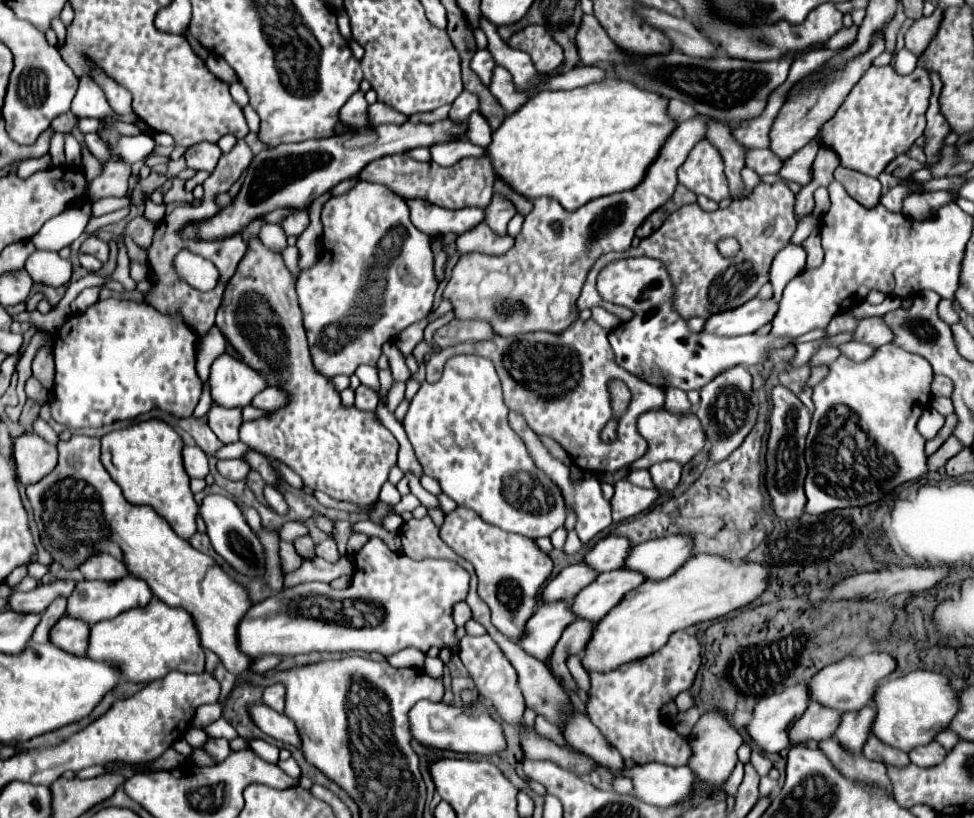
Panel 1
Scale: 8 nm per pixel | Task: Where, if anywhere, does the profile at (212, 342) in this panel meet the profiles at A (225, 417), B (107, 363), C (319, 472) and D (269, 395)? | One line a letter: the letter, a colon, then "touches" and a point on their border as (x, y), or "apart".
A: apart
B: touches (195, 361)
C: touches (220, 331)
D: apart

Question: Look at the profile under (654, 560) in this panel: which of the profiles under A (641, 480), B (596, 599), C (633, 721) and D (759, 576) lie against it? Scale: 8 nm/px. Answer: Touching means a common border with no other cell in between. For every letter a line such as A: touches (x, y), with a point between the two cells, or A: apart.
A: apart
B: touches (633, 571)
C: apart
D: touches (671, 573)

